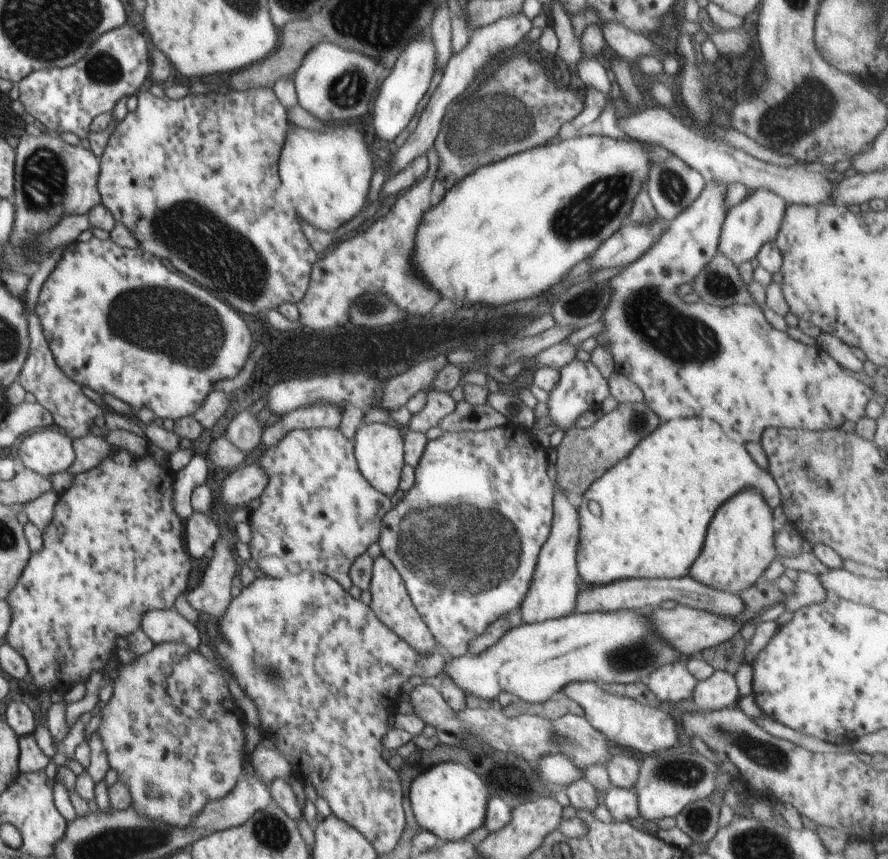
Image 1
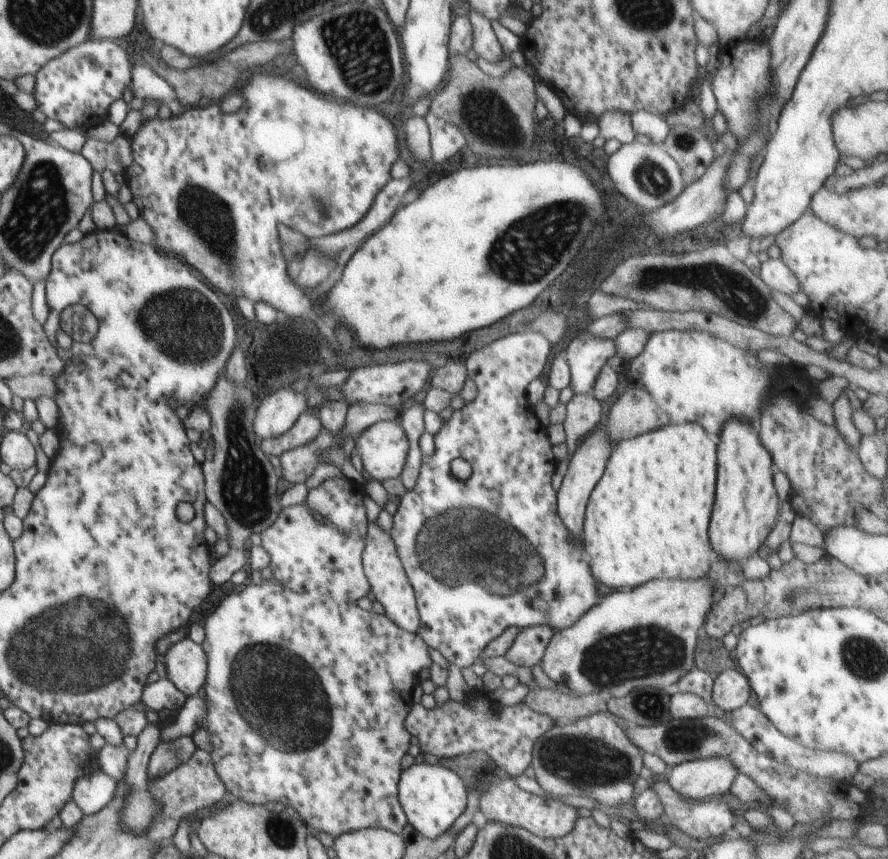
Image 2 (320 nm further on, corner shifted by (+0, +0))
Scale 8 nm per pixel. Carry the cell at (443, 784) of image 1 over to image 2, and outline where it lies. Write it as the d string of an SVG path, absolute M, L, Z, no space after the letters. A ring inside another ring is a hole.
M413 764L401 772L398 784L398 799L404 810L407 823L412 824L420 835L439 838L464 814L468 804L468 789L452 770L438 764Z

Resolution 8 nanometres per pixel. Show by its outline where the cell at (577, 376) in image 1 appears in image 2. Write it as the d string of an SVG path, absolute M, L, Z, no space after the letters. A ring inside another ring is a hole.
M580 332L565 350L570 368L573 394L592 394L594 382L598 380L608 358L616 355L614 339L598 340L590 332Z

